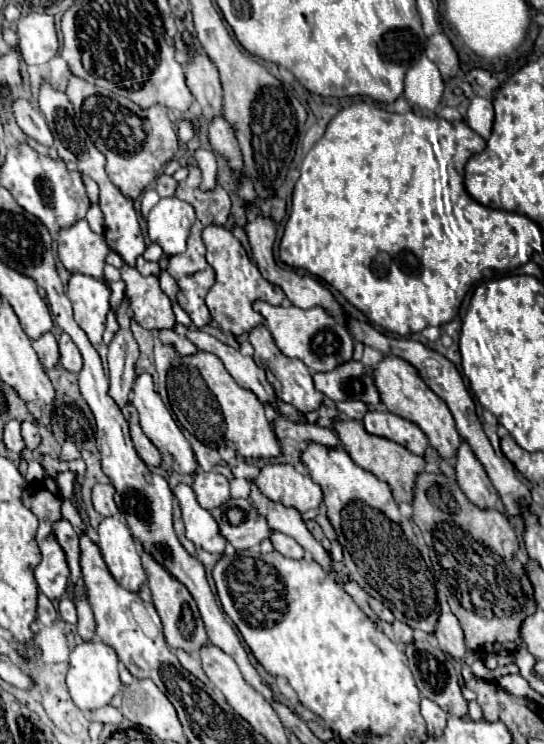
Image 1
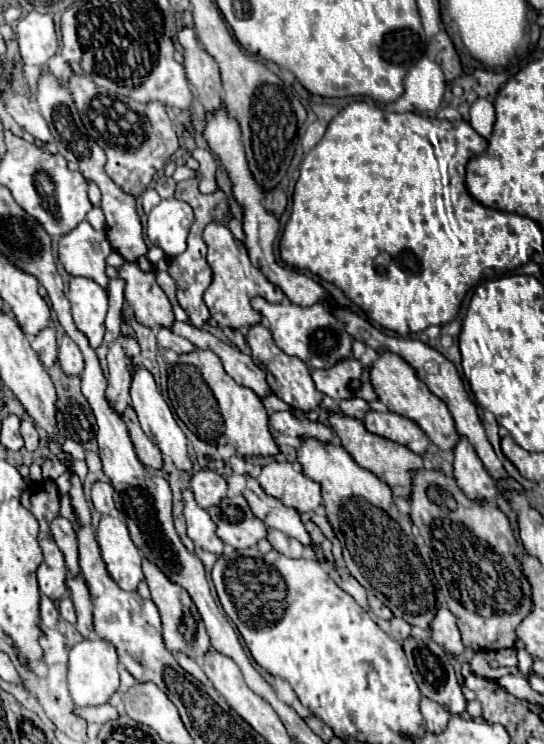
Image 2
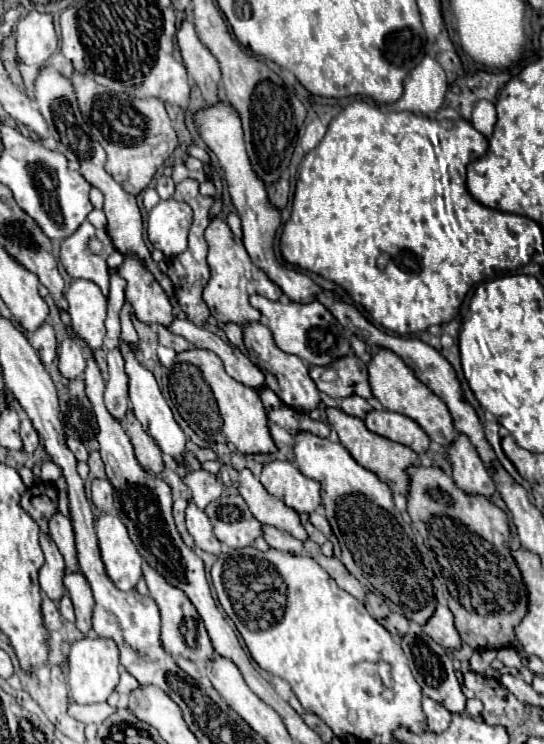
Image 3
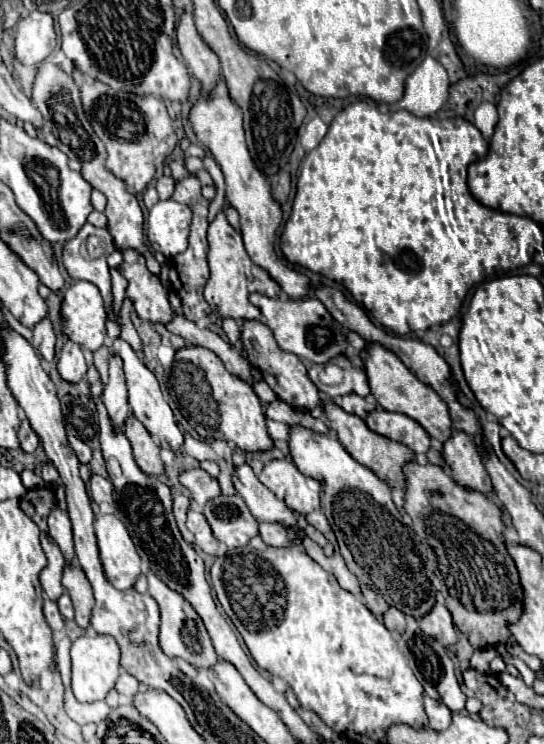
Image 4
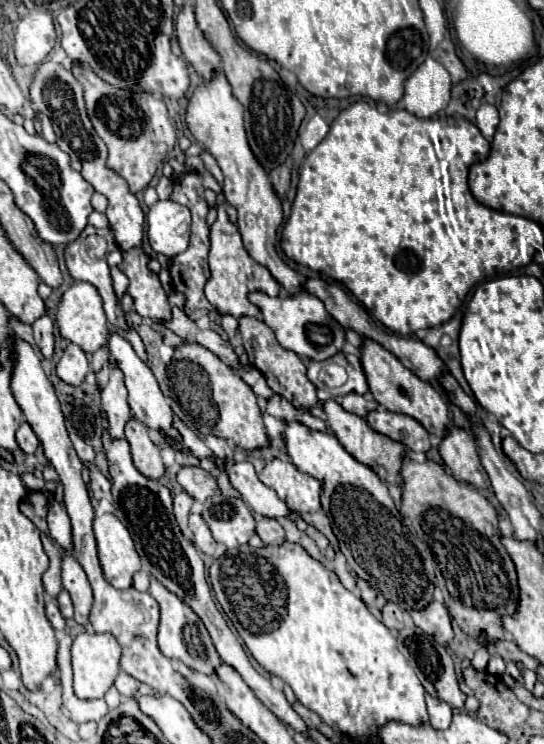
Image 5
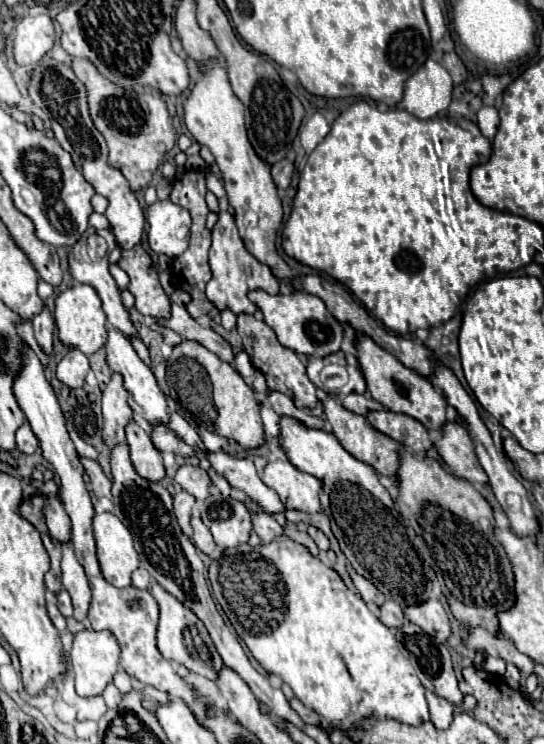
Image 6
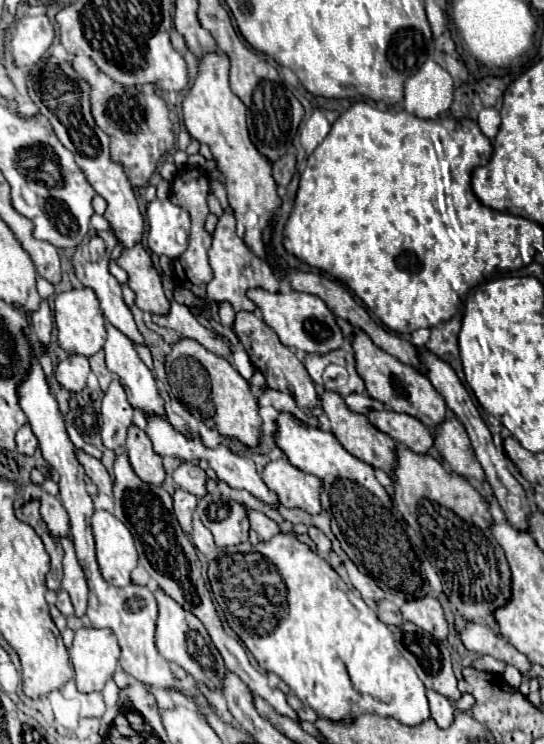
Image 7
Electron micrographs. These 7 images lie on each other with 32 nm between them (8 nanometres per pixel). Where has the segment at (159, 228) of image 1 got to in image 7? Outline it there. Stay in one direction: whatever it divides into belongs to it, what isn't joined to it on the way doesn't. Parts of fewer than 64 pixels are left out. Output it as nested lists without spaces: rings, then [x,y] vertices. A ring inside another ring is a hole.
[[[154,200],[146,210],[148,218],[148,246],[158,256],[178,258],[190,236],[190,216],[184,208],[172,204],[170,200]]]

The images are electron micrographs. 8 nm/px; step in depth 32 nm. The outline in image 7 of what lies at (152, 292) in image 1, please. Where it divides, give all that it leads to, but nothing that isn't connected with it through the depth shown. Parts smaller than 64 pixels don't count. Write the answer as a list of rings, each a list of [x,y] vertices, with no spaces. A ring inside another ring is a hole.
[[[138,244],[122,250],[118,266],[128,272],[128,286],[136,294],[136,306],[148,314],[168,314],[170,302],[164,296],[160,274],[154,268],[150,254]]]

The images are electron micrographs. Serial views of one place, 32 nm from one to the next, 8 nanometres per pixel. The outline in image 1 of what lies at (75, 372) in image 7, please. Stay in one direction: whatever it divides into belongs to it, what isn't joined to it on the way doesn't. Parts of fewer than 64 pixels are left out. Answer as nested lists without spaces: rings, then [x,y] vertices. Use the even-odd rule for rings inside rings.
[[[62,332],[60,338],[58,338],[58,346],[60,346],[60,364],[70,370],[70,372],[80,372],[82,368],[82,356],[80,356],[80,350],[76,348],[76,344],[72,344],[72,338]]]

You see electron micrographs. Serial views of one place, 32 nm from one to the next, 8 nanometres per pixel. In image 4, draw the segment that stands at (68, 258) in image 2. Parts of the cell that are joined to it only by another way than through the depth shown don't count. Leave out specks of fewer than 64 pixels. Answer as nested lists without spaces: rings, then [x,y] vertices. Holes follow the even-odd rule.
[[[84,224],[84,228],[80,228],[80,232],[64,242],[62,248],[62,264],[66,266],[66,272],[74,278],[74,280],[88,280],[92,284],[96,284],[100,288],[100,294],[106,302],[106,308],[110,312],[110,304],[112,304],[112,294],[110,294],[110,268],[106,264],[106,258],[110,252],[114,252],[114,242],[112,236],[108,234],[106,228],[94,228],[92,224]],[[88,236],[98,236],[104,242],[104,250],[100,256],[90,256],[86,252],[86,238]]]

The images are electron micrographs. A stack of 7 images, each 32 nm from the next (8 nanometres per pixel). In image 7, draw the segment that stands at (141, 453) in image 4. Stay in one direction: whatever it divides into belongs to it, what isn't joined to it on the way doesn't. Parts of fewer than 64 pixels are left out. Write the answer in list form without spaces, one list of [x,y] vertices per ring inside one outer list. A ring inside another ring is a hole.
[[[134,424],[128,428],[126,450],[128,450],[128,458],[132,462],[134,472],[144,482],[148,482],[148,484],[162,484],[164,482],[162,458],[154,452],[152,442],[148,440],[148,434]]]

